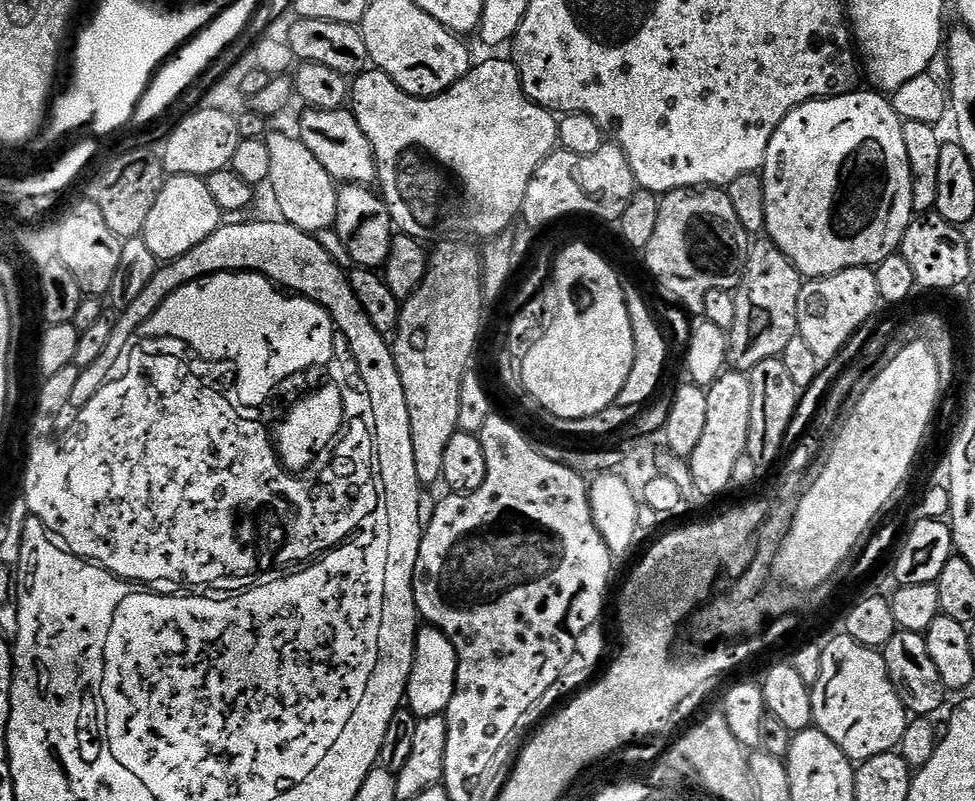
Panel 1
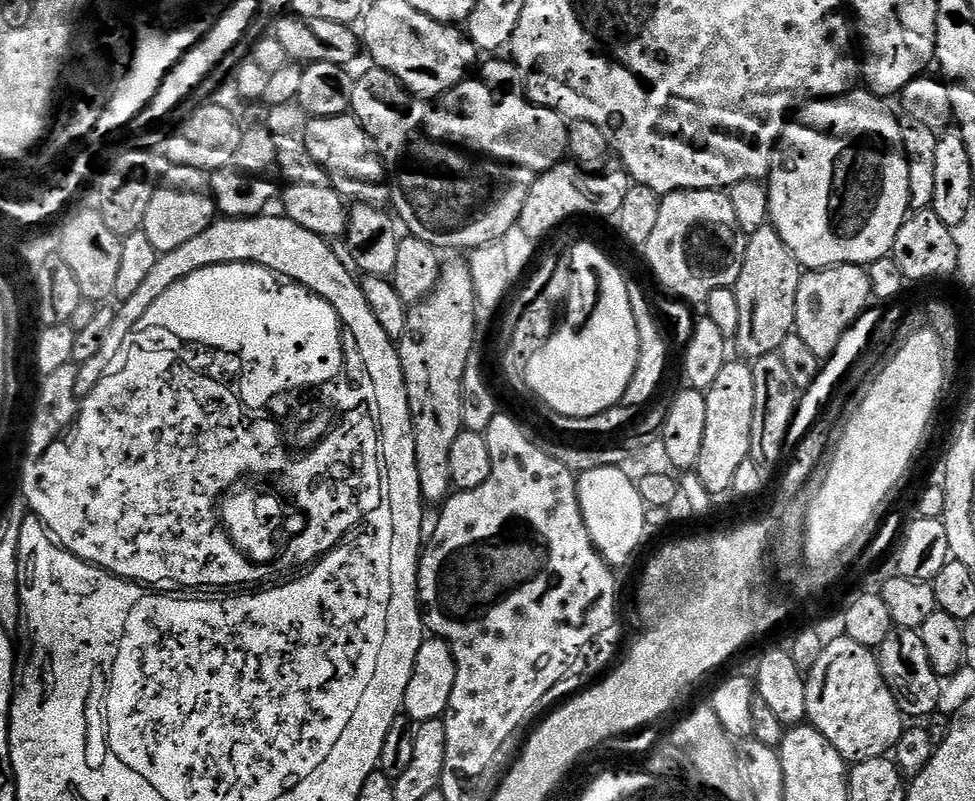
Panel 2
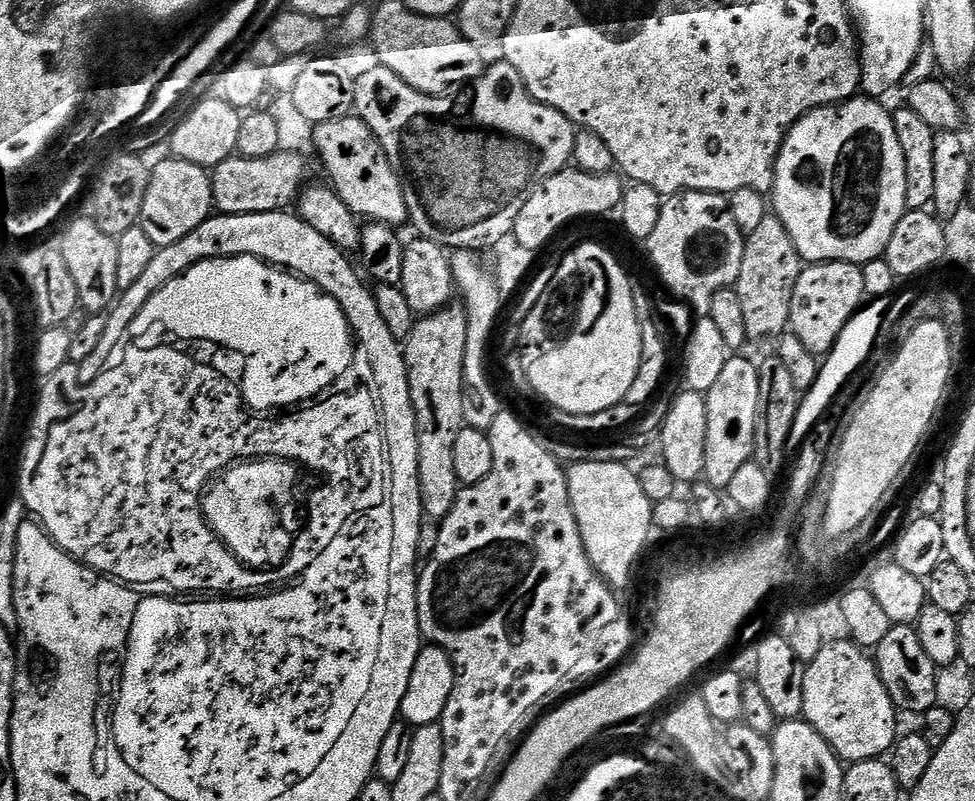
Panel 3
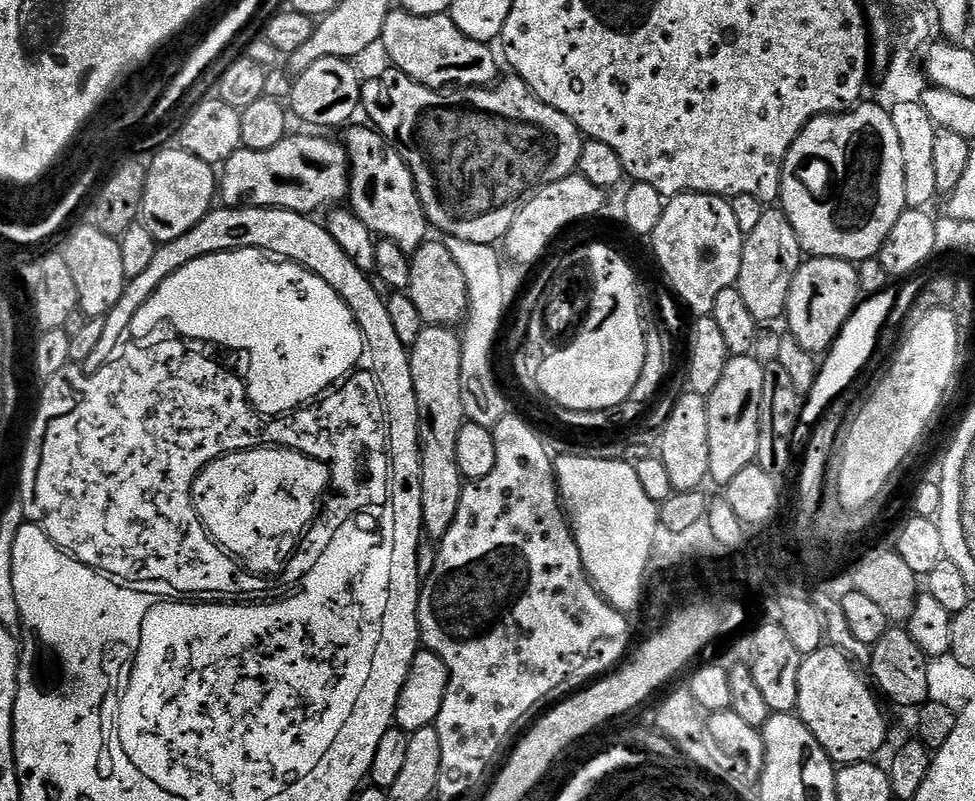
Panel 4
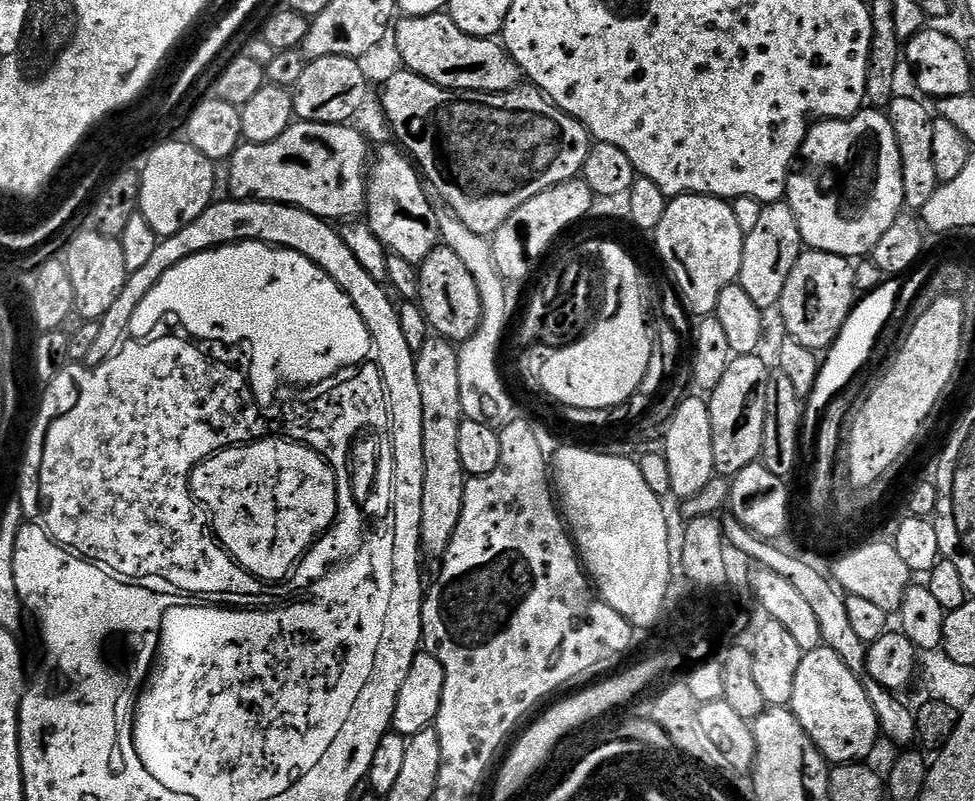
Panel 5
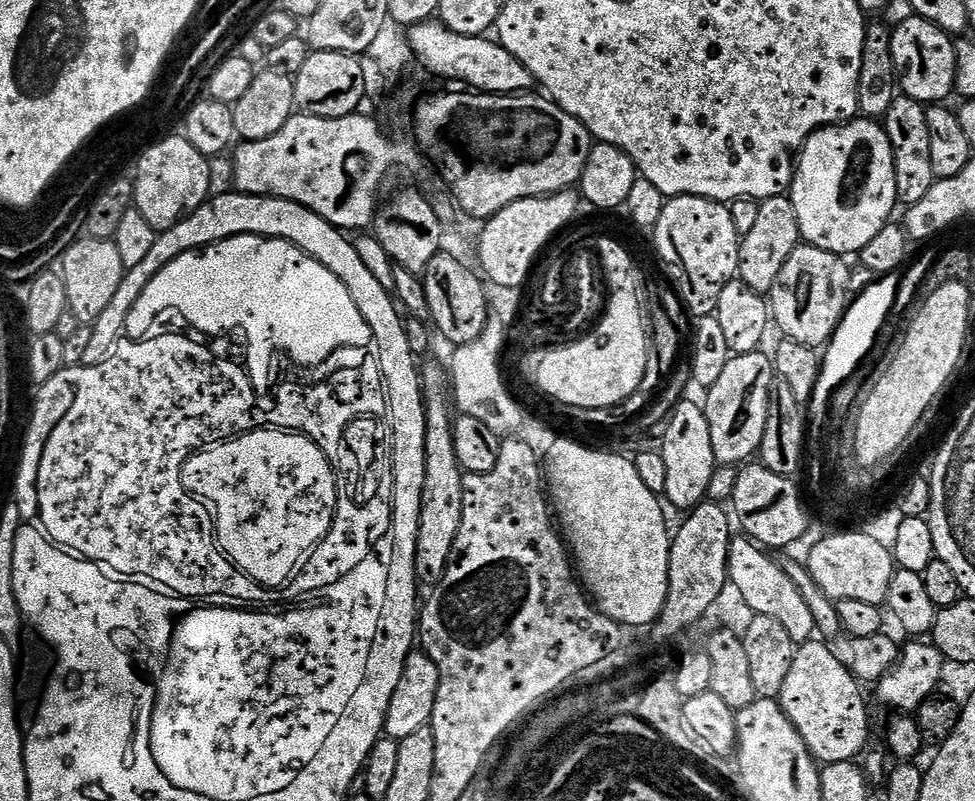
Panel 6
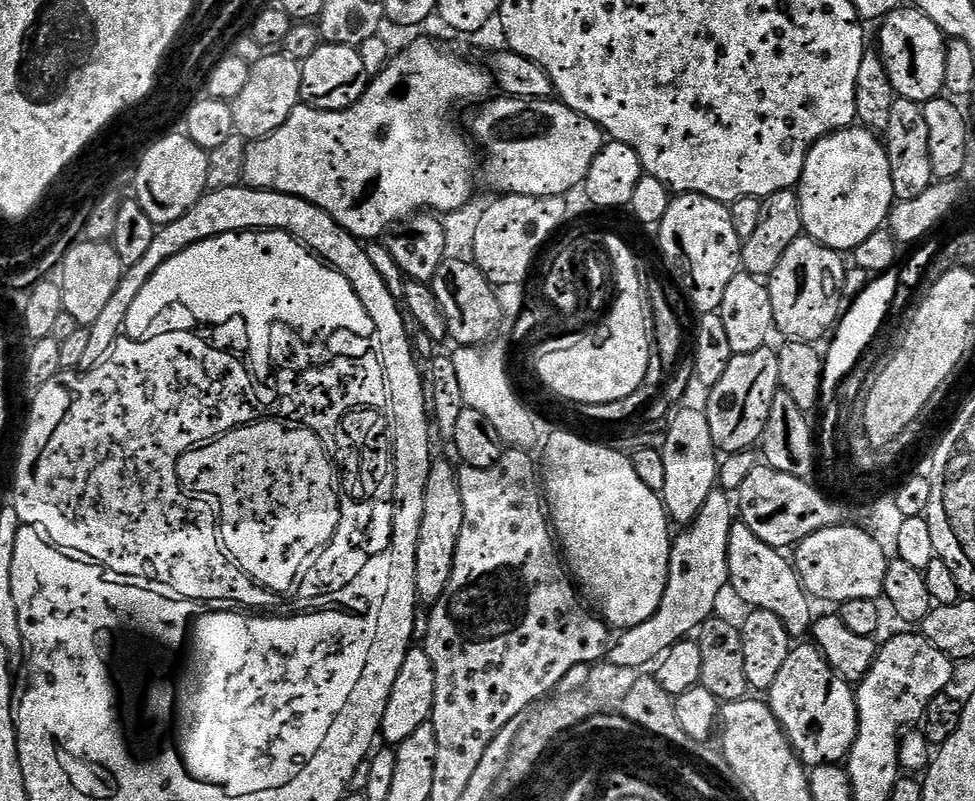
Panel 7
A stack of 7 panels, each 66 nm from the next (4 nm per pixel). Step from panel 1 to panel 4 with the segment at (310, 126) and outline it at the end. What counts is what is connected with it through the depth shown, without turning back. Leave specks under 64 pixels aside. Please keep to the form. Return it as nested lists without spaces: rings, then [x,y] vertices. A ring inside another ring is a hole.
[[[345,127],[342,132],[344,151],[348,153],[347,203],[351,212],[369,228],[373,237],[394,242],[403,252],[416,252],[429,239],[430,225],[406,162],[375,127],[352,127]]]

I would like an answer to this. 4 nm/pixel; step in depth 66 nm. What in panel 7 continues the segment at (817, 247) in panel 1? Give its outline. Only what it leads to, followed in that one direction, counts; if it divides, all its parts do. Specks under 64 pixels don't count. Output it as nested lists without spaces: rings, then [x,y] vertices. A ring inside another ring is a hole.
[[[863,126],[823,136],[804,163],[798,185],[803,235],[841,254],[855,252],[870,234],[889,223],[894,205],[894,178],[885,141]]]

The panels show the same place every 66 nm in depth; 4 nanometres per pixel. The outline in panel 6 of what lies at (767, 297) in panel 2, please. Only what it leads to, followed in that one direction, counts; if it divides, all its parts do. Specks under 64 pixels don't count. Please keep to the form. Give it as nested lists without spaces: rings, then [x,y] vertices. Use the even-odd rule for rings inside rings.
[[[785,194],[759,201],[754,230],[750,230],[750,234],[746,234],[740,242],[738,279],[746,282],[755,292],[771,293],[774,282],[778,282],[778,274],[782,274],[790,254],[794,254],[794,250],[800,247],[801,243],[798,214],[794,214],[791,195]]]

